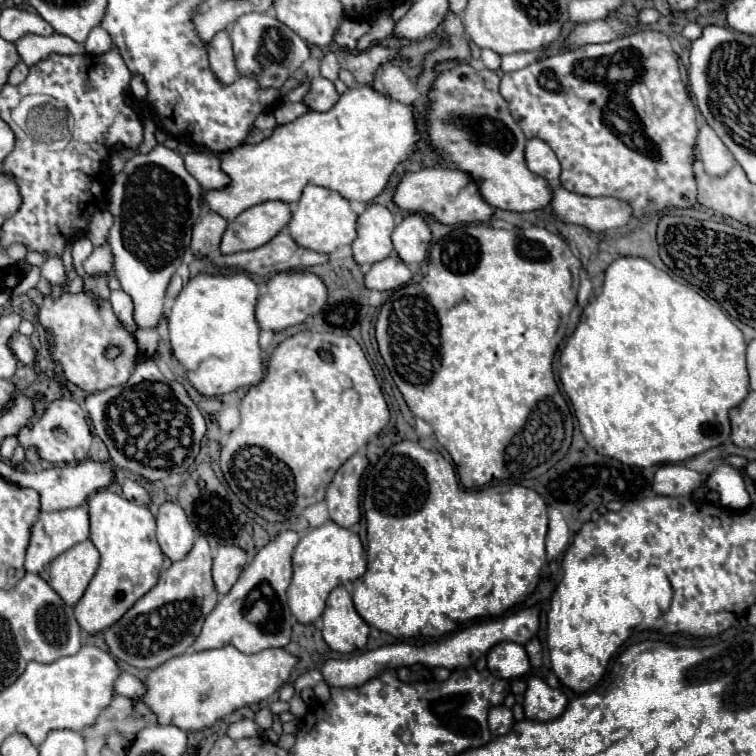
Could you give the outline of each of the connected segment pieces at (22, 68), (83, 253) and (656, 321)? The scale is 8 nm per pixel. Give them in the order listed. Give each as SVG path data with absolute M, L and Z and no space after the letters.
M20 62L20 64L10 72L8 84L20 84L20 82L24 82L26 76L28 76L28 66L26 66L24 62Z
M80 238L76 244L74 244L74 248L72 248L72 258L74 258L74 266L78 268L78 266L82 266L82 262L90 256L90 252L92 252L92 242L88 240L88 238Z
M618 258L614 260L606 270L606 280L602 286L602 294L598 294L582 312L580 324L576 326L574 334L568 338L566 348L560 356L560 380L562 386L576 410L576 418L580 424L580 430L586 438L586 442L600 452L602 456L610 456L620 460L628 466L654 466L654 464L678 464L692 456L698 456L700 452L720 446L730 438L730 416L728 412L746 398L748 394L748 370L746 370L746 342L742 332L738 330L733 318L731 318L710 296L706 296L696 286L688 284L683 278L672 274L666 274L664 270L650 264L646 258Z

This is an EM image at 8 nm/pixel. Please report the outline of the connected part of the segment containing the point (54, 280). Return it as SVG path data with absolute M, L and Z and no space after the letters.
M52 256L44 262L42 266L42 276L50 282L50 284L60 284L60 286L68 286L68 276L62 264L60 256Z

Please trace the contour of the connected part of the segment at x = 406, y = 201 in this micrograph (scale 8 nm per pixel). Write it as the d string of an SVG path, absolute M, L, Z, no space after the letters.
M424 168L404 174L394 196L394 204L402 210L434 216L442 224L488 222L494 214L494 208L480 194L480 182L456 168Z

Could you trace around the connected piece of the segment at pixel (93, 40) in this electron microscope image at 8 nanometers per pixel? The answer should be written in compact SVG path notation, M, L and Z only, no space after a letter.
M100 26L91 30L85 41L85 52L89 55L101 55L112 48L112 38Z

